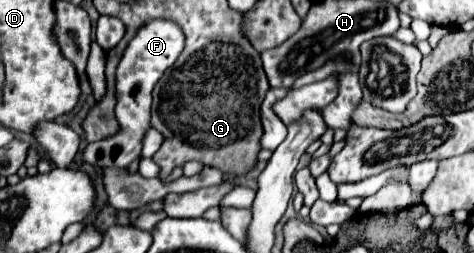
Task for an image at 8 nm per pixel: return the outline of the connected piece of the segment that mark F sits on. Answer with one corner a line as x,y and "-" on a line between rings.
154,20
138,30
138,34
130,40
116,68
116,118
120,122
120,132
106,140
88,144
84,150
86,162
98,168
104,168
104,166
126,168
132,160
140,156
142,138
146,130
150,128
152,88
160,80
160,76
176,62
182,48
184,48
182,30
176,24
170,24
170,20

